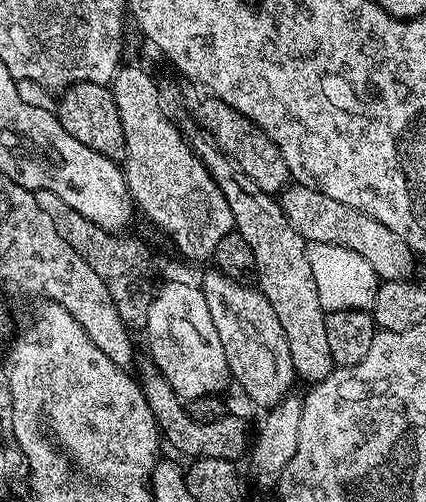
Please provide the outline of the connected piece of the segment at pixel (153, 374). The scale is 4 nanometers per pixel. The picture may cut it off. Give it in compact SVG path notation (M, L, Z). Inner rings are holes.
M144 361L143 378L141 385L143 395L153 412L155 422L159 425L160 435L175 450L188 454L188 459L220 458L235 462L239 457L246 455L249 450L249 434L247 438L247 422L238 418L235 412L228 412L221 420L213 420L213 424L197 424L193 416L189 416L186 405L181 401L175 389L167 383L167 377L155 367L154 362Z

